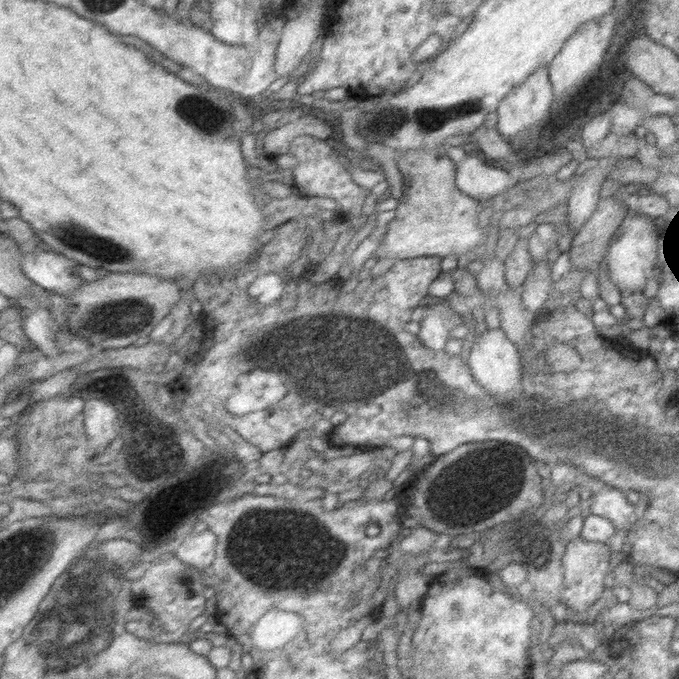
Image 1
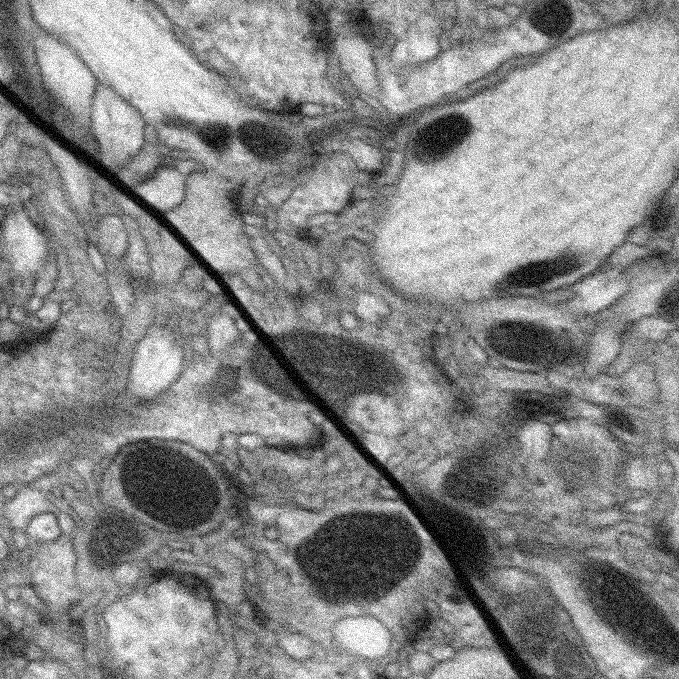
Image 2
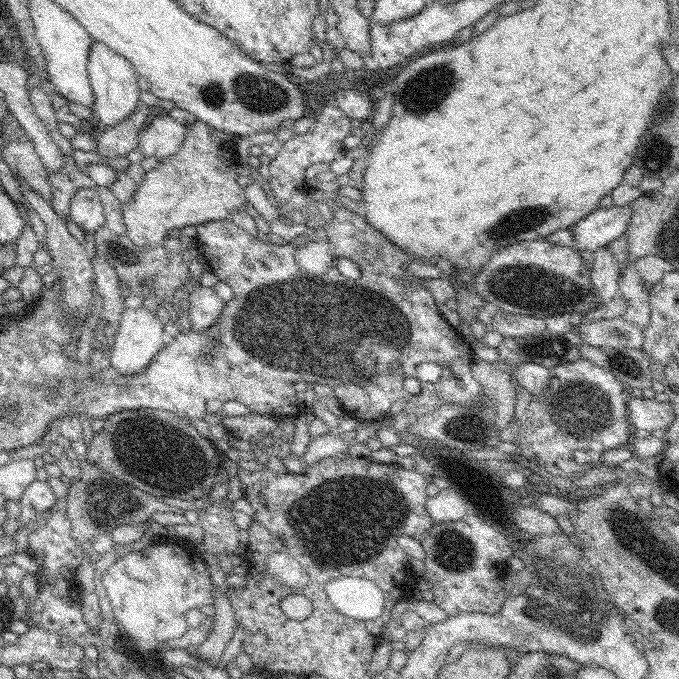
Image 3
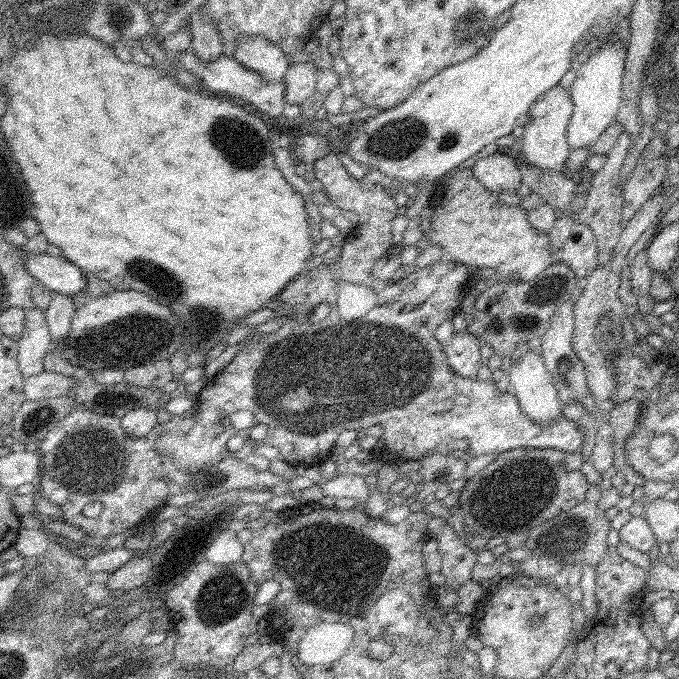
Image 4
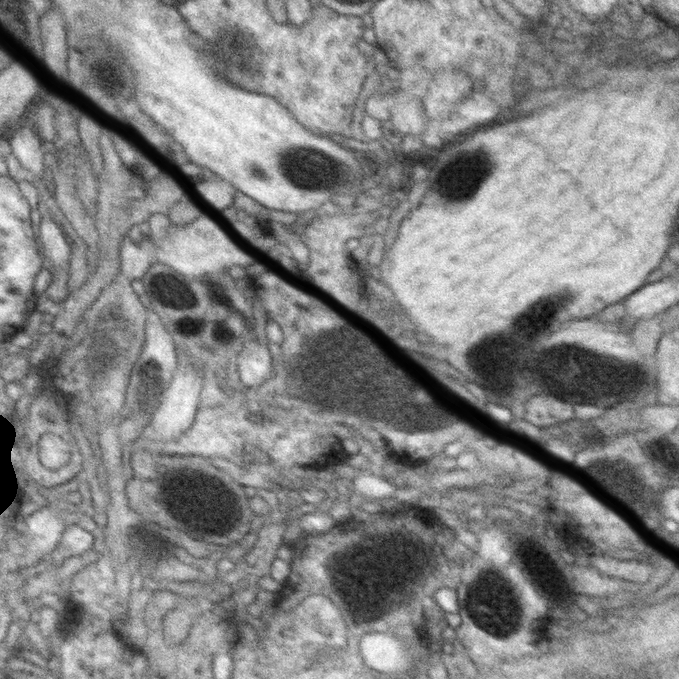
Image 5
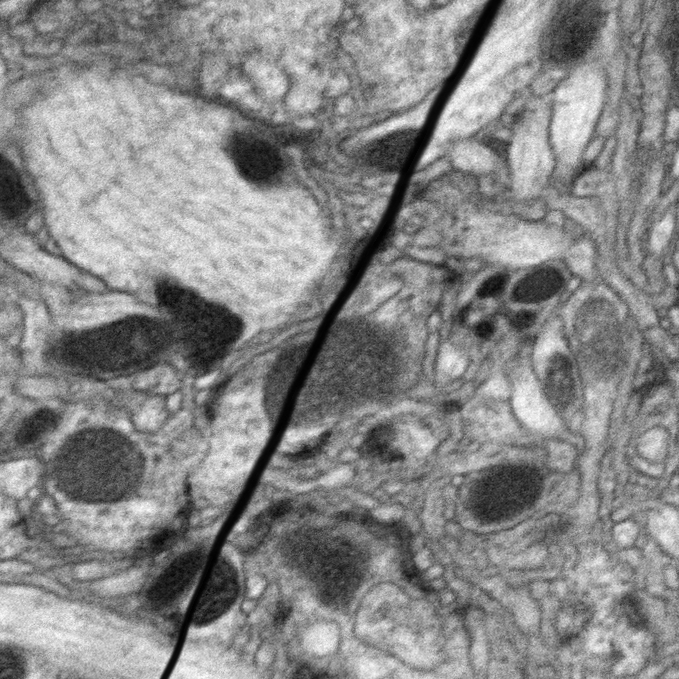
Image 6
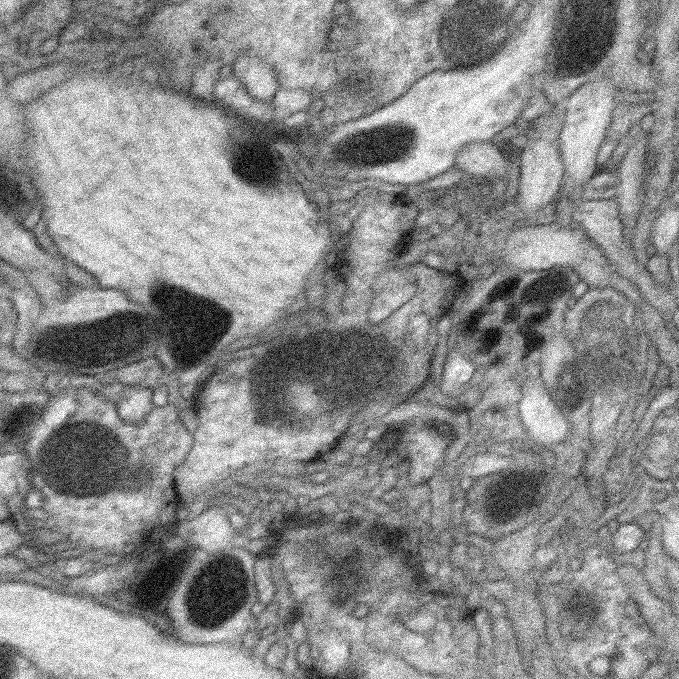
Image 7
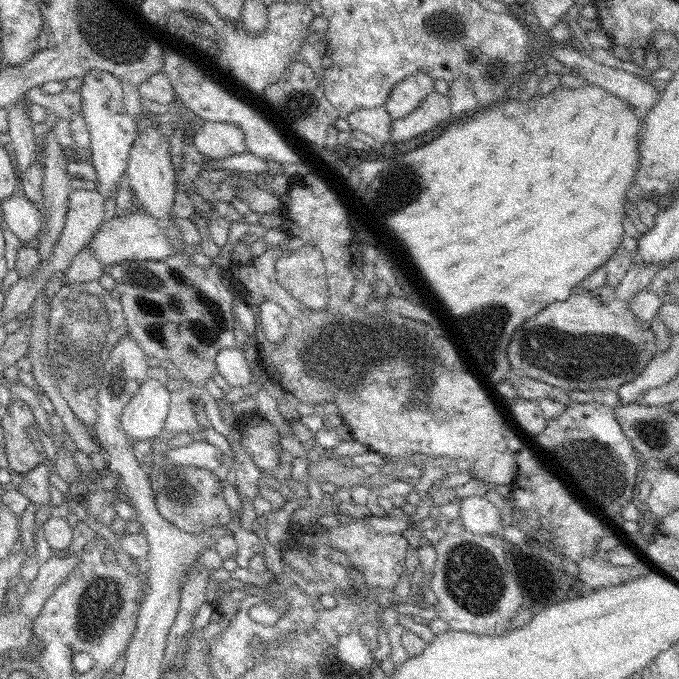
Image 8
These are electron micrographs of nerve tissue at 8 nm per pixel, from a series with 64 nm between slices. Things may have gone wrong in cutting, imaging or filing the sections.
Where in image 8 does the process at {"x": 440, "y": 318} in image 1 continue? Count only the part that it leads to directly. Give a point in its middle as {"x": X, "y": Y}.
{"x": 233, "y": 367}

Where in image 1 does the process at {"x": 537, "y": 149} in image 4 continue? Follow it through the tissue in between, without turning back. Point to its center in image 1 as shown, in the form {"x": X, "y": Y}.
{"x": 521, "y": 108}

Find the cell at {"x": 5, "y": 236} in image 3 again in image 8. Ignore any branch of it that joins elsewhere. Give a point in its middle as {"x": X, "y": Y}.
{"x": 22, "y": 217}

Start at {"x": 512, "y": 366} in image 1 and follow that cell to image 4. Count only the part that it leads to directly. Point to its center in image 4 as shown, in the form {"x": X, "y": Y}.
{"x": 529, "y": 382}

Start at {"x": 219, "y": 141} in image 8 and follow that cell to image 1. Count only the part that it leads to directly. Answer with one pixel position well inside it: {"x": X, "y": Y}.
{"x": 475, "y": 180}

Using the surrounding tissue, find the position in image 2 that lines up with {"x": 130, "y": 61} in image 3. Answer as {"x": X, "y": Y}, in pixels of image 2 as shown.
{"x": 136, "y": 109}

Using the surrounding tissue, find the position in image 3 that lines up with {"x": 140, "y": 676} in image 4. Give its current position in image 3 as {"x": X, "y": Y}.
{"x": 539, "y": 625}

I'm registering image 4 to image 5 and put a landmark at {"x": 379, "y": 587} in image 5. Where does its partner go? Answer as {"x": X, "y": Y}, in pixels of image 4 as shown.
{"x": 334, "y": 580}

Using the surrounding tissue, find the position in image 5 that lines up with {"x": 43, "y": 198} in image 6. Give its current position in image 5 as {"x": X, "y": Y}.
{"x": 666, "y": 224}

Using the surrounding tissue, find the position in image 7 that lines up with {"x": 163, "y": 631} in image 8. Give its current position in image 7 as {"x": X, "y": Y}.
{"x": 520, "y": 636}

